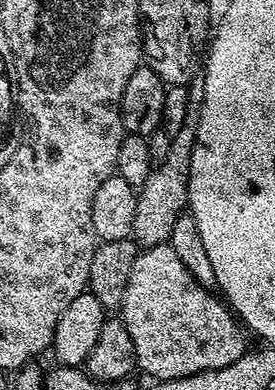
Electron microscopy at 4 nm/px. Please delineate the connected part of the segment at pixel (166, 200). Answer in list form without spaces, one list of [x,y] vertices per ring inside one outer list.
[[[194,78],[188,85],[190,94],[190,109],[186,112],[184,122],[178,132],[170,137],[170,149],[164,158],[164,162],[155,167],[150,177],[141,188],[137,189],[138,201],[136,202],[136,222],[132,222],[132,236],[142,248],[151,248],[157,244],[165,244],[172,234],[172,226],[176,226],[176,218],[187,211],[190,198],[190,167],[192,166],[192,150],[196,146],[196,134],[198,133],[198,119],[202,113],[201,104],[204,102],[204,83],[201,79]]]

